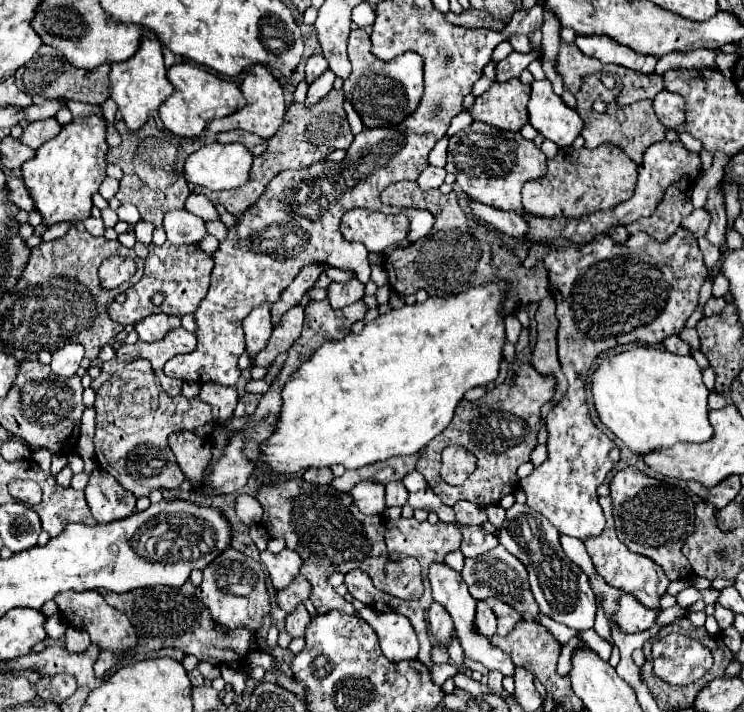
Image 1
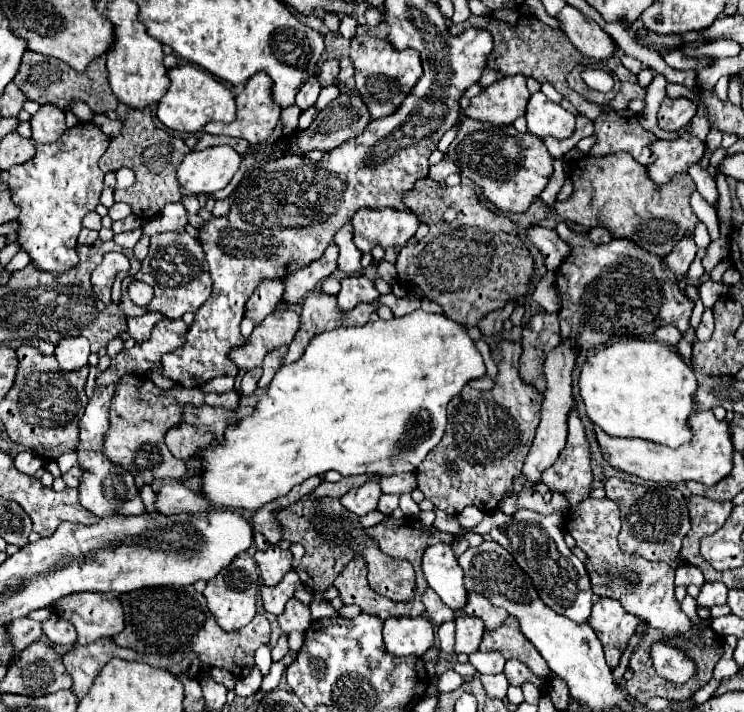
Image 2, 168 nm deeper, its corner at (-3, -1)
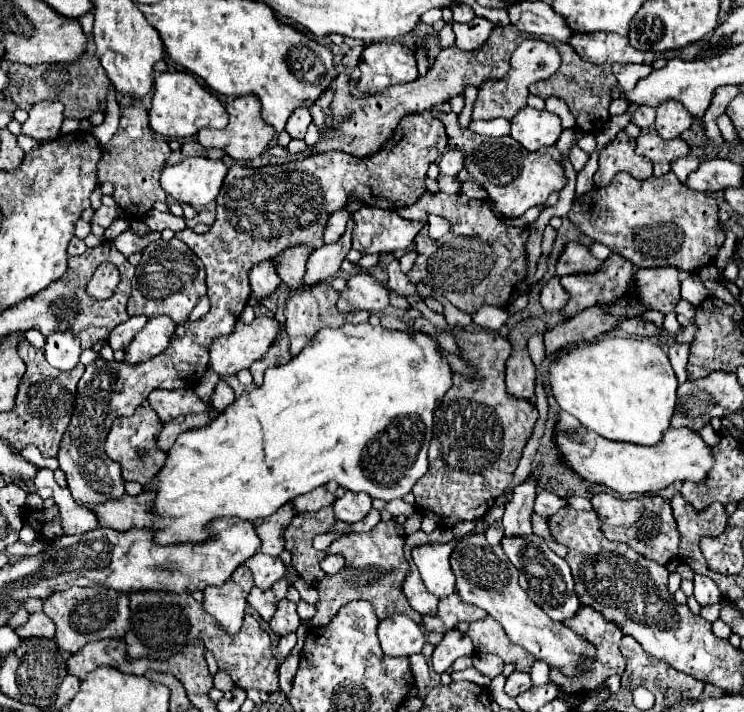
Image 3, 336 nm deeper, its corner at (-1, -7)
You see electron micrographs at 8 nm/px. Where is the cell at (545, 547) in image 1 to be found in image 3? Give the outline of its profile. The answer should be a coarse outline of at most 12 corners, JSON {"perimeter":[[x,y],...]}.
{"perimeter":[[536,534],[502,548],[520,586],[552,620],[580,608],[564,558]]}

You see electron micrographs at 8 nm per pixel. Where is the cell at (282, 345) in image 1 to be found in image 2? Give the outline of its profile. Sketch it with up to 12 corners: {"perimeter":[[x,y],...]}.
{"perimeter":[[276,308],[228,358],[240,370],[260,368],[268,350],[290,344],[298,314]]}

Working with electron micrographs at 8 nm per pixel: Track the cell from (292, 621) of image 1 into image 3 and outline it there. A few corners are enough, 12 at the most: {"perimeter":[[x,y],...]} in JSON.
{"perimeter":[[290,600],[278,604],[270,620],[278,636],[296,632],[300,616]]}

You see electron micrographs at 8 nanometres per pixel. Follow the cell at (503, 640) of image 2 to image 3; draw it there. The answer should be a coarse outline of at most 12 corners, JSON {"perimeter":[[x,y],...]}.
{"perimeter":[[490,616],[458,630],[476,652],[494,652],[504,664],[530,672],[534,656],[512,644]]}

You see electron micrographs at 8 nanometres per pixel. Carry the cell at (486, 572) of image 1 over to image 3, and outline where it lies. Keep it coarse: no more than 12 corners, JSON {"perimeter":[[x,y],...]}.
{"perimeter":[[484,534],[452,552],[460,598],[570,678],[596,646],[528,598]]}

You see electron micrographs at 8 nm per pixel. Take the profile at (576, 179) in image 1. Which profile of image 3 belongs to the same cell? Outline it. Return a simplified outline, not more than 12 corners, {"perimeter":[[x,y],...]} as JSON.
{"perimeter":[[626,172],[570,222],[636,268],[700,270],[724,242],[716,200]]}

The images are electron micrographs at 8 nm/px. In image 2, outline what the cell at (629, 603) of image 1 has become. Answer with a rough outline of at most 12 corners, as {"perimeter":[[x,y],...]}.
{"perimeter":[[600,598],[588,624],[604,644],[608,666],[620,664],[640,624],[620,602]]}

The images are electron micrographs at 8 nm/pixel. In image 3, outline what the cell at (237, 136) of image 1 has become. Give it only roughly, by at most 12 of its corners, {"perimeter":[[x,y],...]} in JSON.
{"perimeter":[[186,142],[172,152],[168,164],[188,156],[224,158],[226,152],[208,150],[198,142]]}

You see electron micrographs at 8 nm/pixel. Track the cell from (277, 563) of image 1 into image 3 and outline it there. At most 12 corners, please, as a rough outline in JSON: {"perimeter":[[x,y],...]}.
{"perimeter":[[256,552],[246,566],[262,590],[286,574],[278,556]]}

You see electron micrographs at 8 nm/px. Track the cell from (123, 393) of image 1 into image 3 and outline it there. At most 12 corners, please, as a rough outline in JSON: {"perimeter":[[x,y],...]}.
{"perimeter":[[148,404],[120,416],[106,436],[108,458],[126,482],[146,486],[164,466],[164,424]]}

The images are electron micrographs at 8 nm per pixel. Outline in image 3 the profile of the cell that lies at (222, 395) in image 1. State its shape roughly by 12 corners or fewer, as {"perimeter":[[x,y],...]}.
{"perimeter":[[224,380],[216,384],[212,406],[218,412],[228,408],[236,400],[232,390]]}

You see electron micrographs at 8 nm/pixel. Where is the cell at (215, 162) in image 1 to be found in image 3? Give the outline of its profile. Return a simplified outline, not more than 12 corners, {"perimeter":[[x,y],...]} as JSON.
{"perimeter":[[184,158],[160,184],[192,206],[216,200],[228,166]]}

